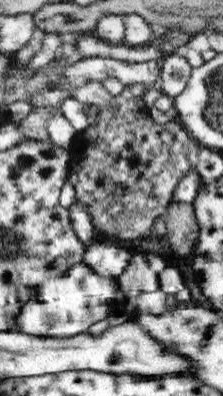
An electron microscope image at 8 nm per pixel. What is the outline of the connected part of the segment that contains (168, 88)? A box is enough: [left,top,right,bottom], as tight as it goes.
[161,52,192,100]

